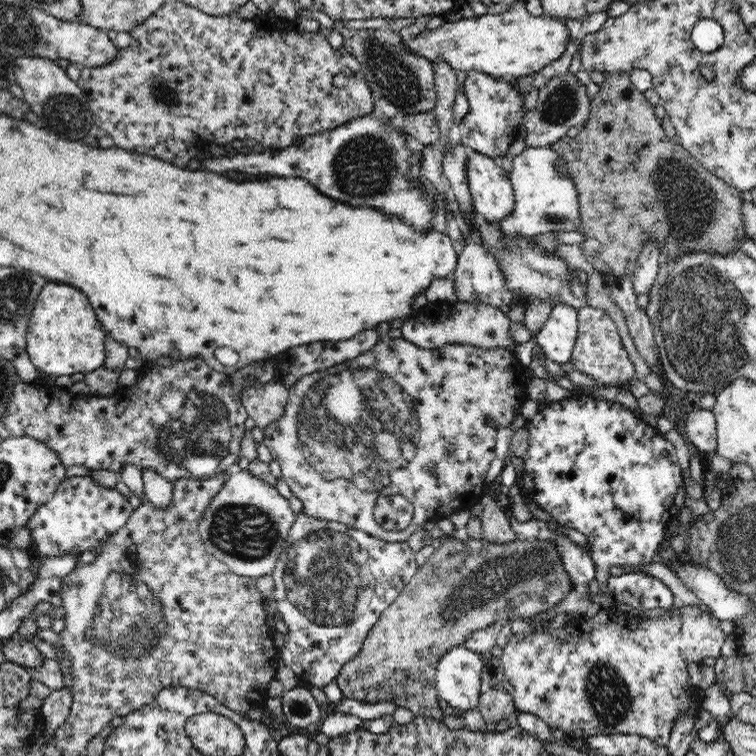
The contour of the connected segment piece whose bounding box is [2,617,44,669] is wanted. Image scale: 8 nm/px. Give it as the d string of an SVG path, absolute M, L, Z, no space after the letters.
M30 617L22 620L21 628L14 636L8 638L6 644L3 644L2 651L4 651L6 661L16 663L26 669L39 667L44 662L43 656L32 643L34 636L38 638L37 628L38 626Z

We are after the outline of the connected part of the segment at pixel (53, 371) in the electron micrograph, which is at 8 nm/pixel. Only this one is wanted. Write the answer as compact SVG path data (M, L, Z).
M47 282L38 294L30 313L25 351L29 354L34 367L44 370L47 375L71 376L77 372L87 373L103 367L106 356L106 337L107 334L100 319L94 314L88 298L78 288L68 284L58 284L58 282Z

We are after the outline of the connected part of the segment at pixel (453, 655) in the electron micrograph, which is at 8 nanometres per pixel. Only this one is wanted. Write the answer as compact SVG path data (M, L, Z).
M464 645L444 652L435 670L435 687L440 700L448 703L457 714L477 709L480 699L480 674L484 657Z

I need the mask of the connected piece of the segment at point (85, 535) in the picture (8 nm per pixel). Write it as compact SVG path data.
M74 476L65 479L56 489L54 496L38 507L26 527L32 533L31 550L40 559L50 555L68 555L94 551L101 553L103 542L122 528L132 514L128 498L115 488L103 488L91 476Z

